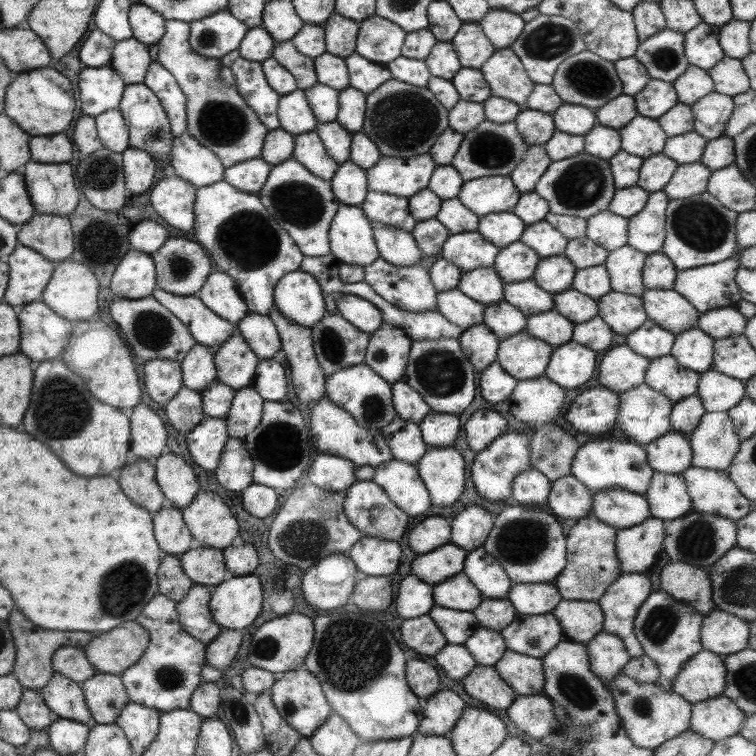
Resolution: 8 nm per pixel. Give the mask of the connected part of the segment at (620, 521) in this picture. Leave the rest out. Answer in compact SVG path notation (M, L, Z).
M605 489L592 495L593 516L614 529L635 526L650 517L644 495L623 489Z

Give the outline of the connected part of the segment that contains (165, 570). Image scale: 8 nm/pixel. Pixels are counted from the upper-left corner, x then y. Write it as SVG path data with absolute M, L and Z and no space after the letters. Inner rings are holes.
M164 554L157 572L158 593L165 595L173 602L179 602L191 586L189 577L182 571L178 556Z

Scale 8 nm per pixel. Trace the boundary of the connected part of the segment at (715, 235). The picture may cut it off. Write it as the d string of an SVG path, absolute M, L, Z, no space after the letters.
M707 191L689 198L671 199L665 209L665 238L661 251L673 263L676 271L689 270L732 258L737 252L736 218L736 212L723 207L717 198L707 194Z

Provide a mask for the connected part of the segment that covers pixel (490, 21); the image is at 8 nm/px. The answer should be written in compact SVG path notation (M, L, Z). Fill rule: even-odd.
M490 9L478 22L478 25L491 45L496 49L504 49L515 41L525 23L518 14Z

